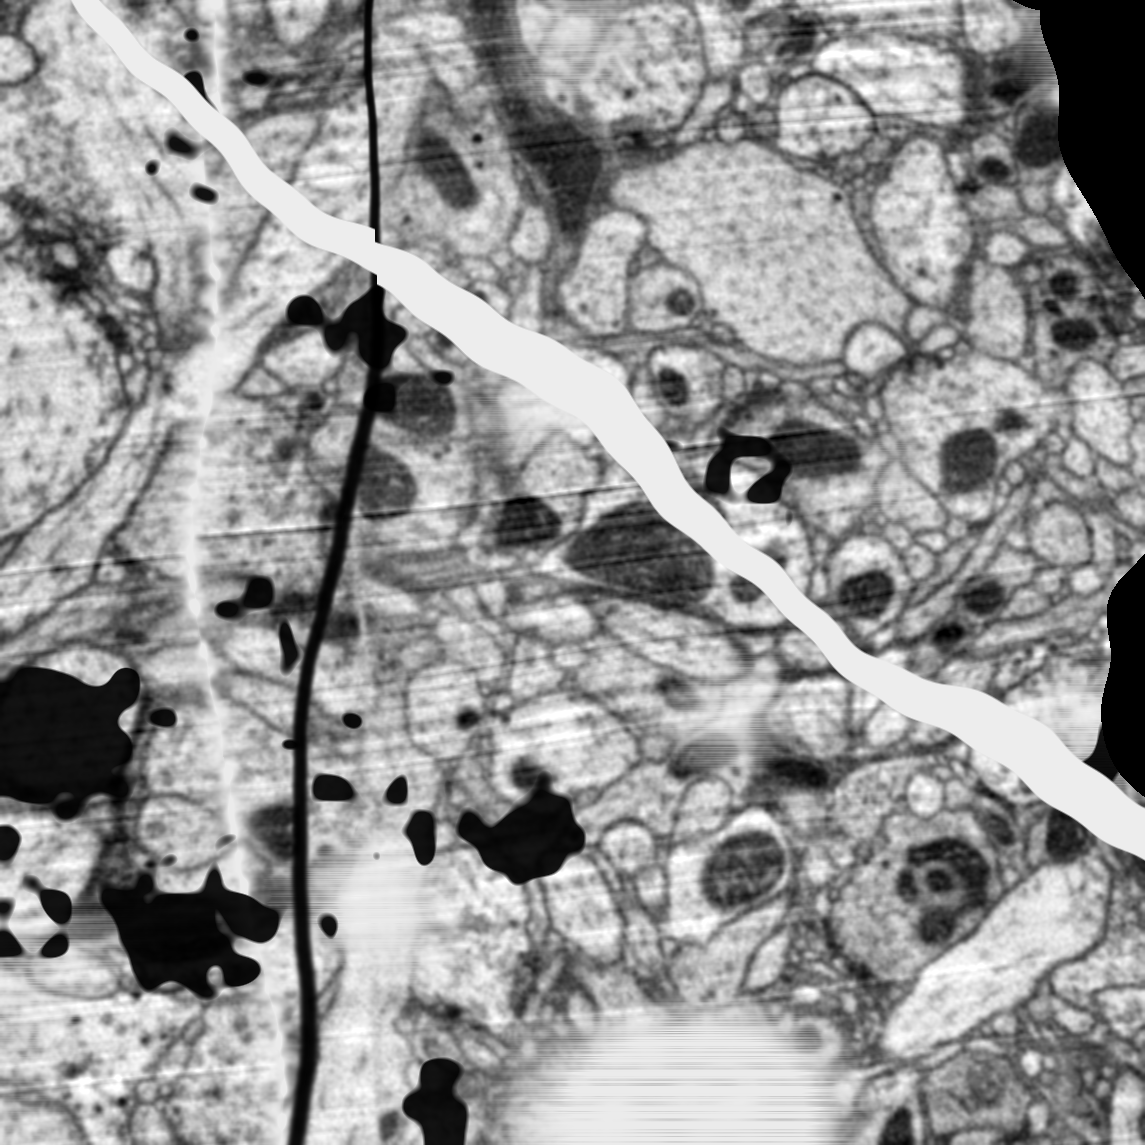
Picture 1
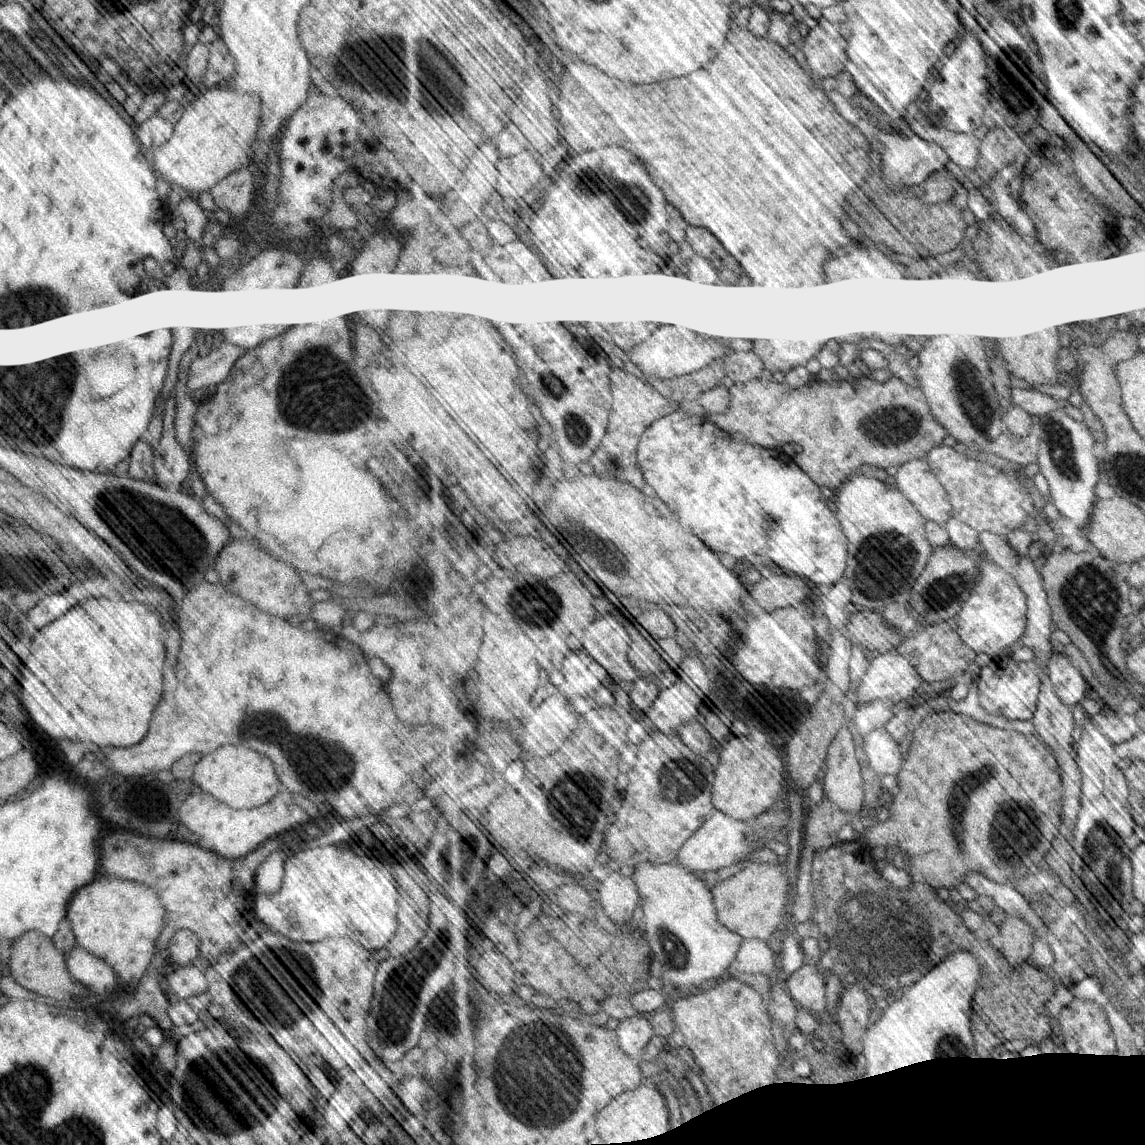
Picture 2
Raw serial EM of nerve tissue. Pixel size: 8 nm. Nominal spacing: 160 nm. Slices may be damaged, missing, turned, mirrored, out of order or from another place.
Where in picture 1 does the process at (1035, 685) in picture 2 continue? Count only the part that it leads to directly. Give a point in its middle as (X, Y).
(926, 796)

